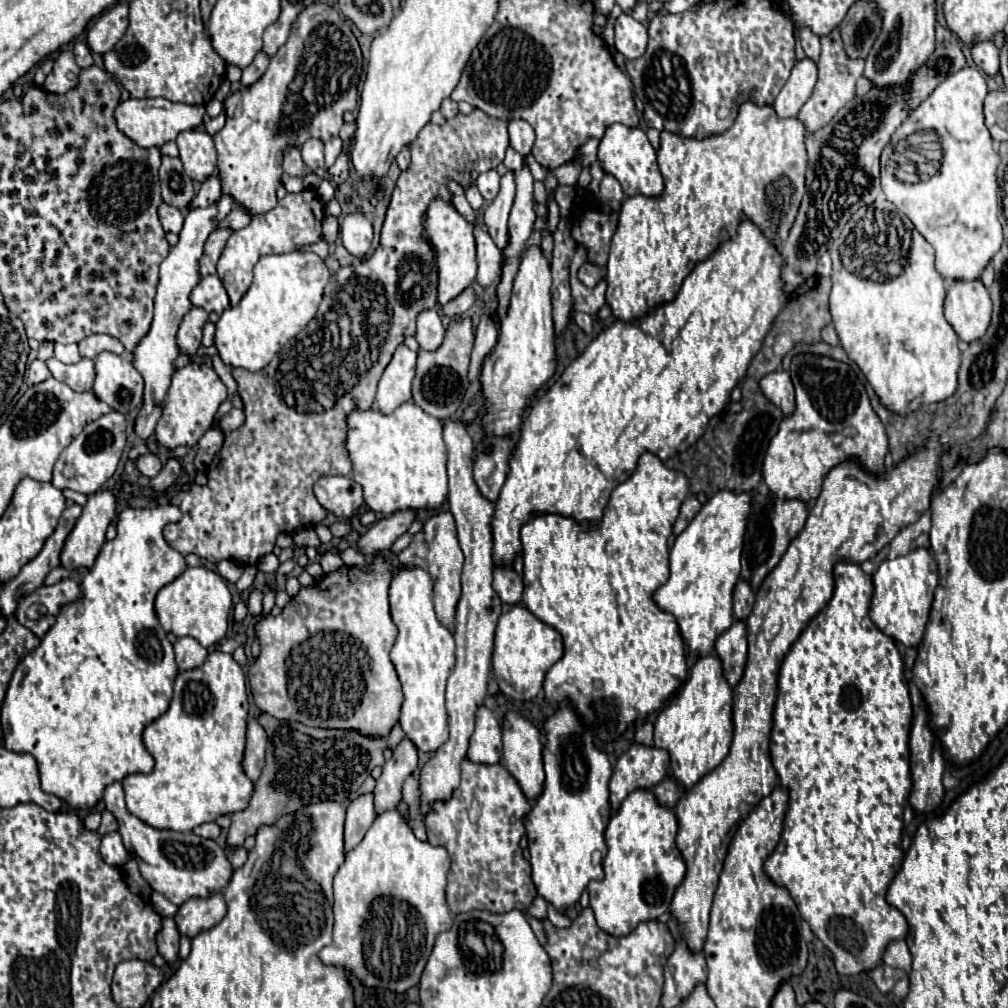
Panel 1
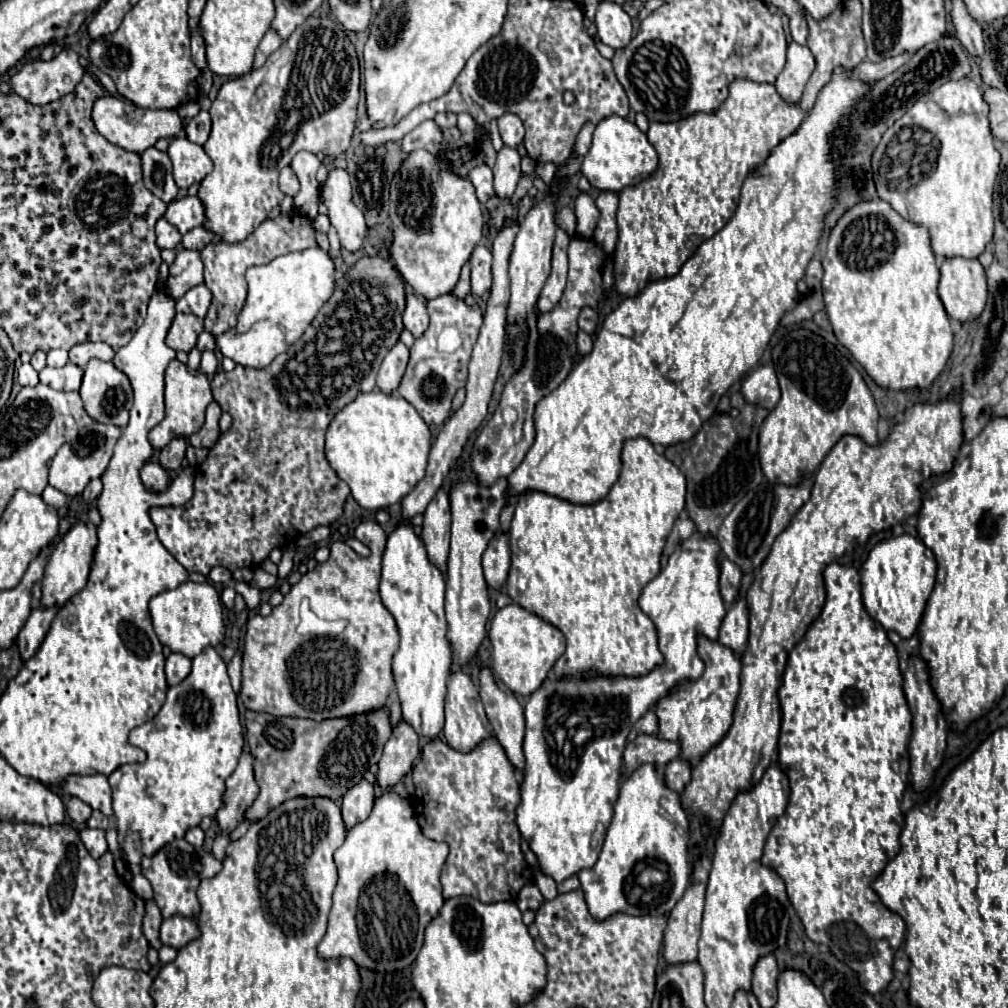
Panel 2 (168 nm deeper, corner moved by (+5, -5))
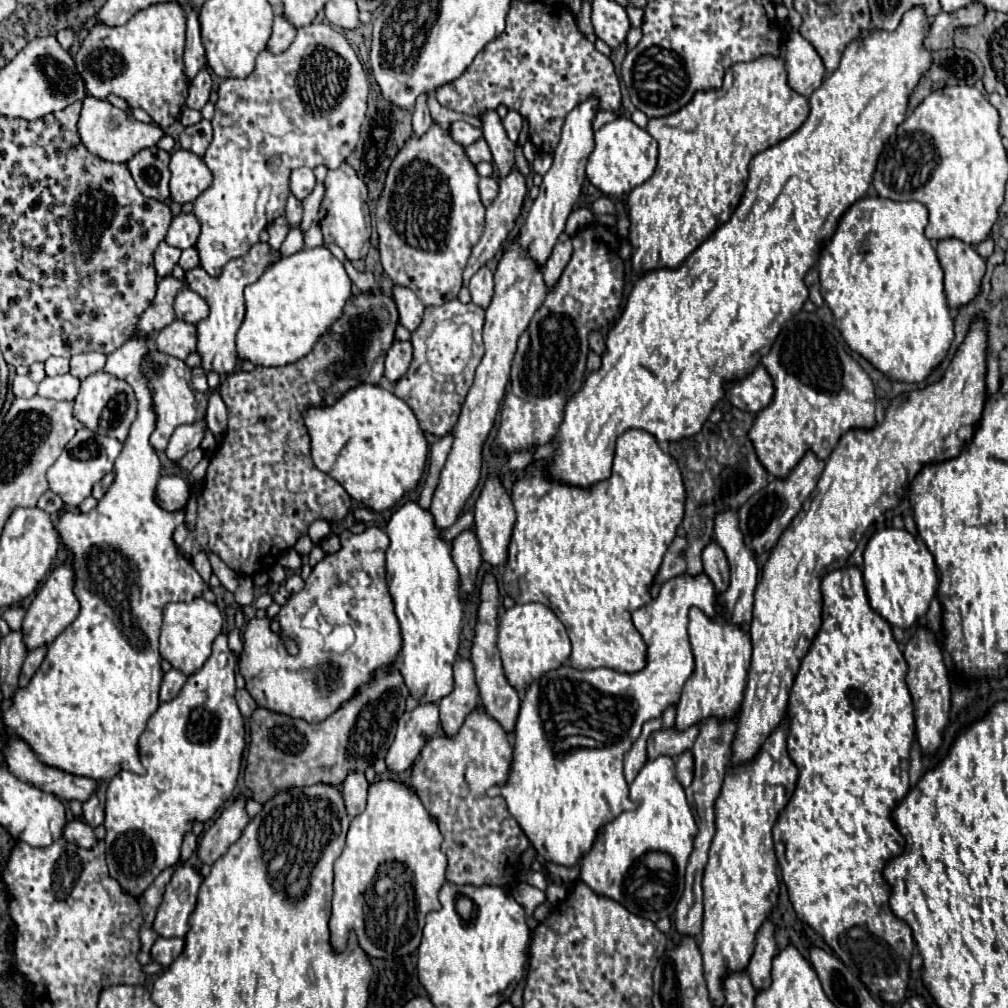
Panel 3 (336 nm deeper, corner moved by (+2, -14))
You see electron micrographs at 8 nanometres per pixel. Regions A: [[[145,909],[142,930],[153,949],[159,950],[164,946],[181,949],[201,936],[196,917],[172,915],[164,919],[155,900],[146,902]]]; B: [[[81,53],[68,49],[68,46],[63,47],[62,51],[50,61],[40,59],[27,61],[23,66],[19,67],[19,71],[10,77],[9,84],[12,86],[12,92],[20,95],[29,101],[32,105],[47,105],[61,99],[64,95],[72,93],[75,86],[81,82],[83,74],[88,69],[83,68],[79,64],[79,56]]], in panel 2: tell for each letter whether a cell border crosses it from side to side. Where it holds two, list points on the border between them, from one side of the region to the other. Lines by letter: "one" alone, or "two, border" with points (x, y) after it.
A: two, border (164, 919), (159, 927), (159, 937), (163, 946)
B: one

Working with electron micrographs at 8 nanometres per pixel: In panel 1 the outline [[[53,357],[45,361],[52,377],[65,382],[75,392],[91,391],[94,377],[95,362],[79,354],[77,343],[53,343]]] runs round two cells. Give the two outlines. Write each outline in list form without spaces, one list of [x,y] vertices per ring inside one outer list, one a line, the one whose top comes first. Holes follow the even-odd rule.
[[[53,343],[53,349],[53,357],[56,357],[60,362],[63,362],[63,364],[75,364],[75,362],[83,358],[83,356],[79,354],[77,343]]]
[[[51,357],[45,363],[52,377],[65,382],[75,392],[91,391],[96,377],[95,362],[91,358],[83,357],[75,364],[63,364],[56,357]]]

